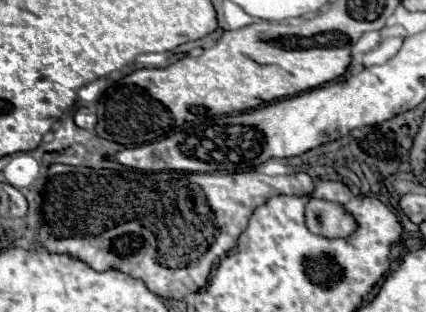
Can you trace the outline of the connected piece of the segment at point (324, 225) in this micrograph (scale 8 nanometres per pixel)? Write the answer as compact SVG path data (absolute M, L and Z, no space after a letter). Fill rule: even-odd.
M311 199L305 211L307 227L323 237L347 237L355 229L355 221L343 207L329 201Z

